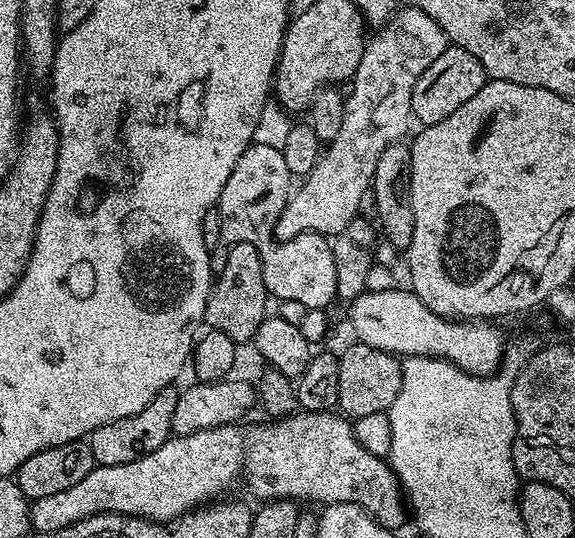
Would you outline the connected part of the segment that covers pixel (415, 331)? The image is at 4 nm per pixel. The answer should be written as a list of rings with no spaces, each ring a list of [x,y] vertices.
[[[394,286],[390,290],[365,291],[357,300],[351,301],[348,320],[356,331],[355,339],[366,346],[374,346],[383,352],[390,352],[397,358],[409,356],[436,356],[449,360],[471,376],[490,376],[499,369],[506,347],[506,339],[487,320],[447,320],[434,314],[415,292]]]

